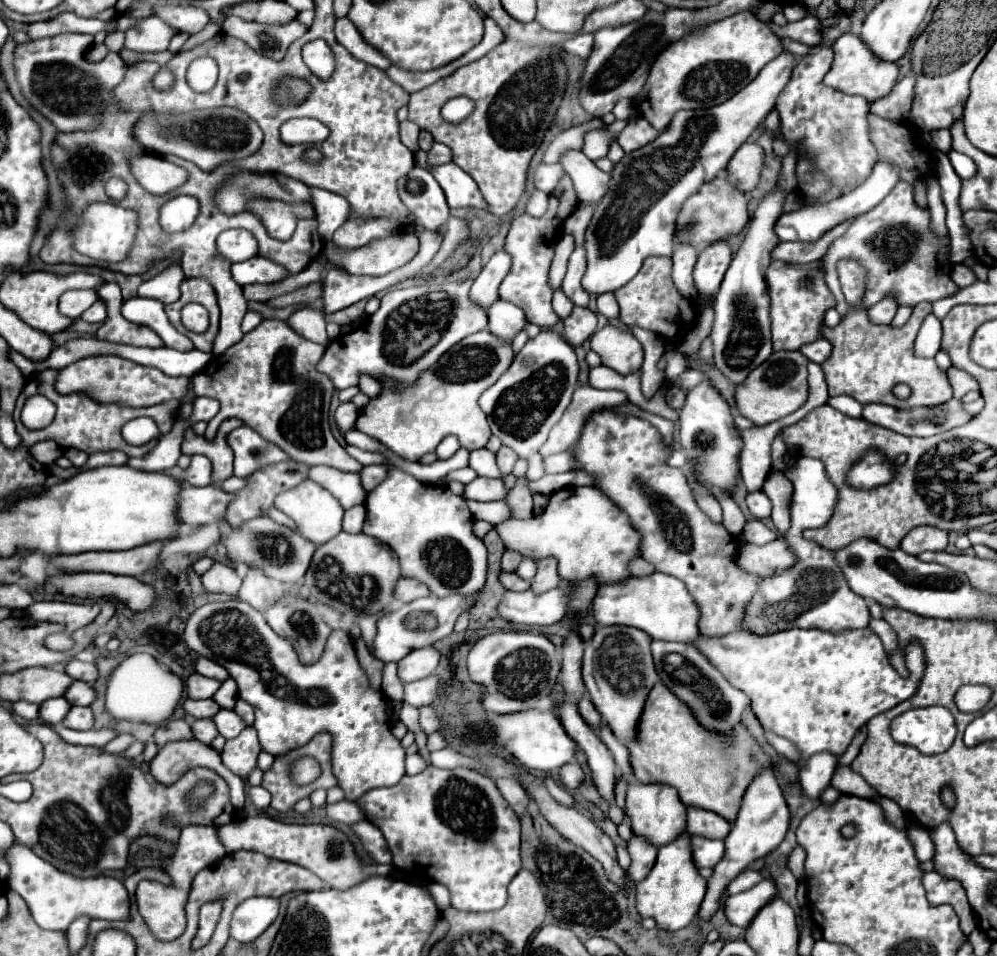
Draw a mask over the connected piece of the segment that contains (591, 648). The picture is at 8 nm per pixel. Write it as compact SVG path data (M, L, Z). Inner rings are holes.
M597 626L595 636L587 642L583 654L583 682L601 718L613 734L625 744L635 736L637 720L649 688L659 682L649 652L651 638L631 626Z

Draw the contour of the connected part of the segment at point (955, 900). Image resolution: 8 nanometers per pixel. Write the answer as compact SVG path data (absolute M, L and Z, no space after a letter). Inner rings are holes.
M927 872L923 876L923 886L927 890L927 900L929 904L933 906L939 906L939 904L951 904L961 920L961 930L965 936L969 936L975 928L977 928L977 920L975 920L975 914L967 902L967 896L965 896L965 890L961 888L961 884L957 880L951 880L951 878L945 878L945 876L939 876L937 872Z

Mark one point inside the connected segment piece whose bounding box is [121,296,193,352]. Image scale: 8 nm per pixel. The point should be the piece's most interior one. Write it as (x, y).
(147, 311)

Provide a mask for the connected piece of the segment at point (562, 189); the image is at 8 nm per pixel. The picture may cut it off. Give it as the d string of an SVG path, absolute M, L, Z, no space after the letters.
M565 176L559 182L559 188L549 196L549 210L545 212L543 218L533 218L533 216L519 216L511 222L511 228L505 238L505 252L511 256L513 264L509 274L499 286L499 298L505 302L517 304L523 312L527 322L537 324L541 330L551 330L559 324L559 316L551 308L551 296L553 290L547 284L547 272L551 258L555 254L555 244L561 236L561 224L571 216L571 212L577 206L577 196L573 196L573 184Z

